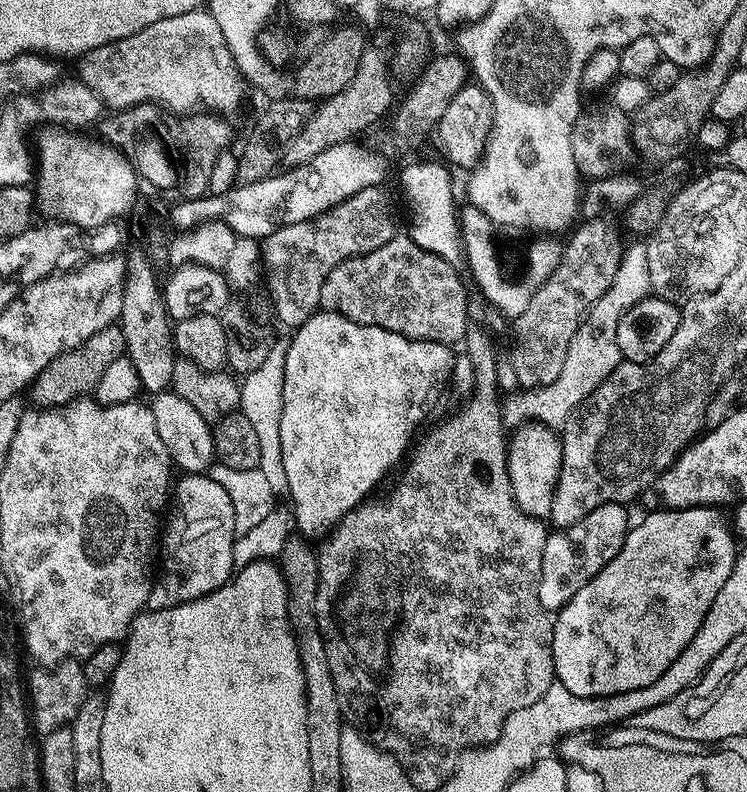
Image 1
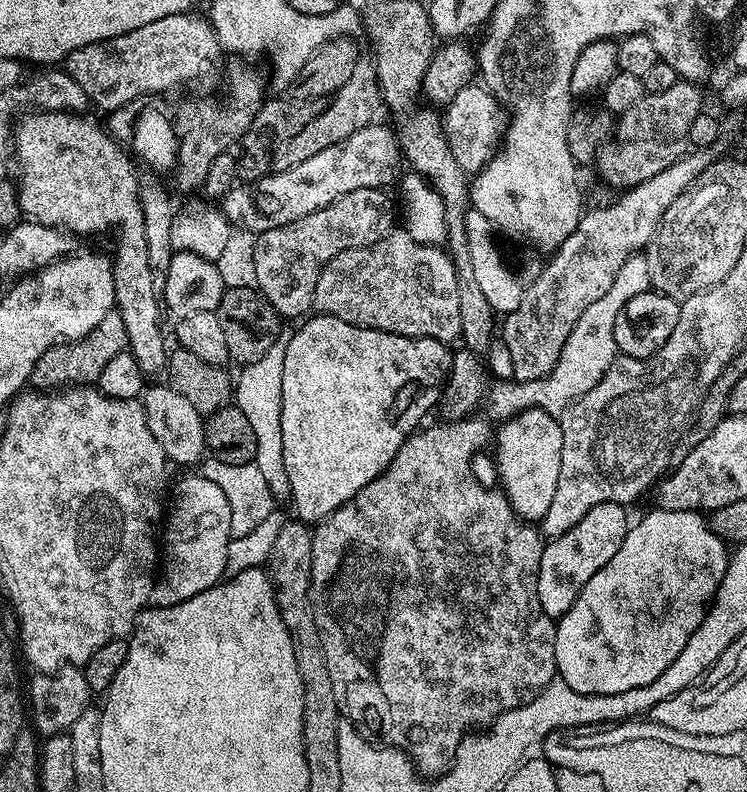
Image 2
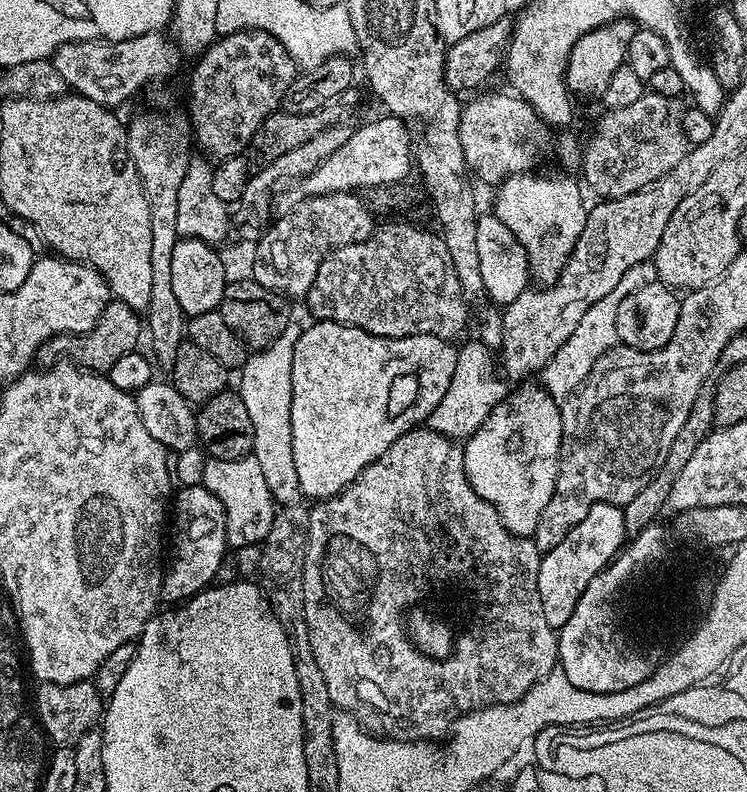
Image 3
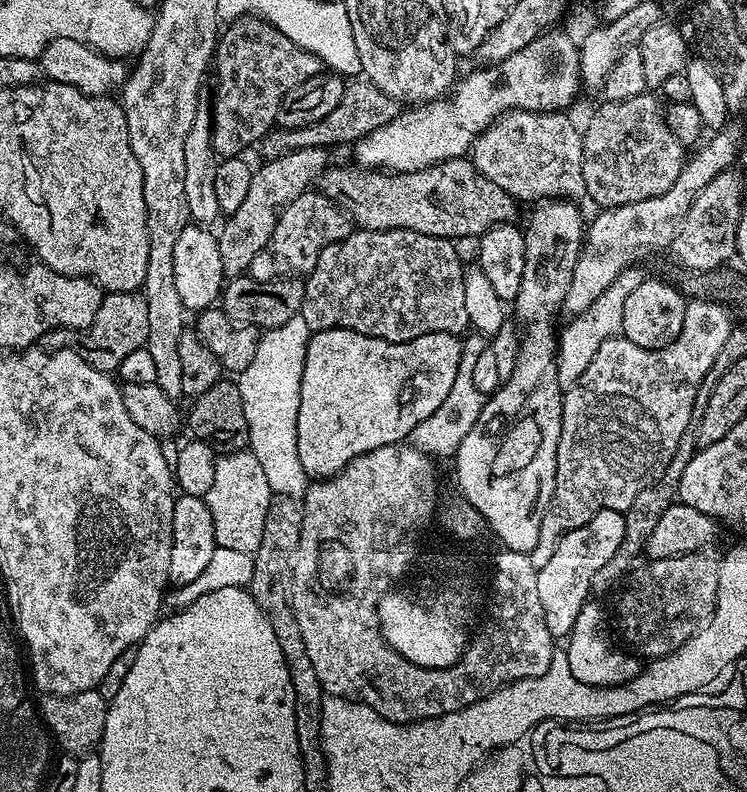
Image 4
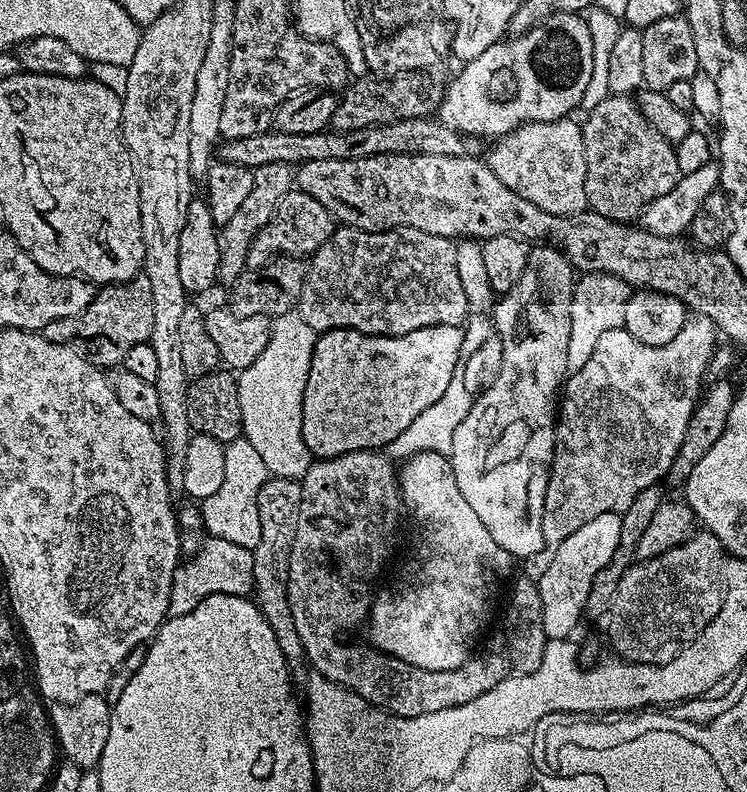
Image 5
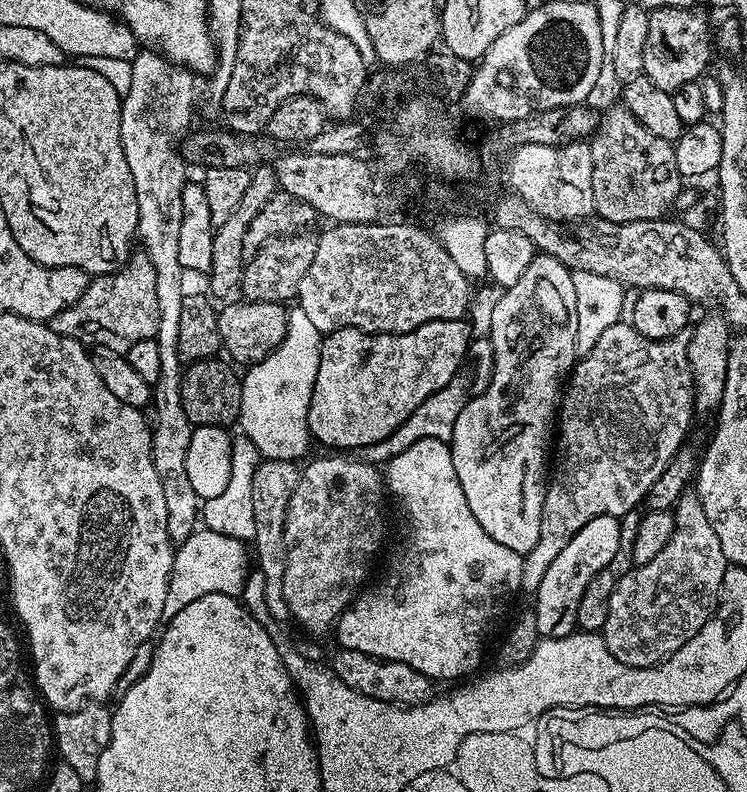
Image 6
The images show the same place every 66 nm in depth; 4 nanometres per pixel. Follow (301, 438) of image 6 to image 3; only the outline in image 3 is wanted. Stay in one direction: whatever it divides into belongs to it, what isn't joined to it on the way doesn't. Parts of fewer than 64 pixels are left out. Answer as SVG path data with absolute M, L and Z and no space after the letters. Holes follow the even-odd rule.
M290 322L270 346L253 351L245 359L242 367L239 369L240 385L238 391L242 402L246 402L246 411L250 413L250 422L254 426L254 446L252 455L258 460L258 465L262 470L263 477L270 488L270 494L273 496L277 505L301 503L300 487L298 486L298 474L294 471L294 446L290 443L290 370L294 368L294 346L298 342L301 325L296 322Z

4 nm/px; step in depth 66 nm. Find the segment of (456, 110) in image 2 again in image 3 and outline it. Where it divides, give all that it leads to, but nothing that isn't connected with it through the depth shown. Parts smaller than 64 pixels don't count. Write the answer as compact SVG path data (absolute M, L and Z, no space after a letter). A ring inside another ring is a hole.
M519 95L512 96L484 96L481 100L472 100L463 105L460 114L460 141L464 163L467 164L469 173L477 181L484 184L499 186L509 176L528 174L533 171L536 164L536 155L548 144L549 125L541 120L540 115L530 107Z

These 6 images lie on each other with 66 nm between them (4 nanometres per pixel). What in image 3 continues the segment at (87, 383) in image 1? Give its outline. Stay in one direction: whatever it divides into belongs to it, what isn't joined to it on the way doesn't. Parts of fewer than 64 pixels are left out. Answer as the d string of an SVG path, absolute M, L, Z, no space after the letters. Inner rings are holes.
M113 299L104 307L98 322L89 332L55 336L42 342L42 346L38 346L36 351L35 363L40 368L53 368L55 364L71 362L104 374L110 366L114 366L114 362L118 362L118 358L122 358L122 354L137 351L139 344L136 343L139 340L142 340L141 317L121 300Z

